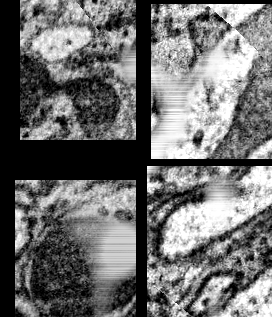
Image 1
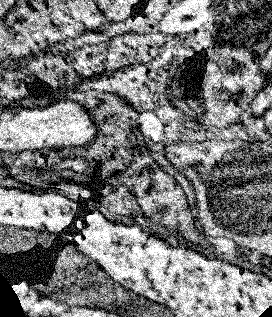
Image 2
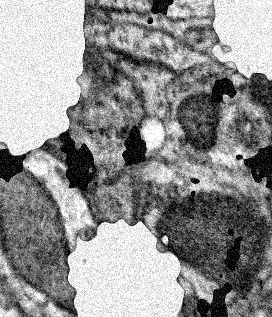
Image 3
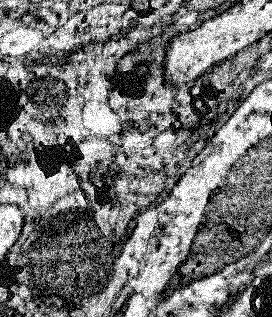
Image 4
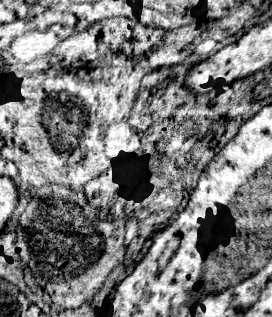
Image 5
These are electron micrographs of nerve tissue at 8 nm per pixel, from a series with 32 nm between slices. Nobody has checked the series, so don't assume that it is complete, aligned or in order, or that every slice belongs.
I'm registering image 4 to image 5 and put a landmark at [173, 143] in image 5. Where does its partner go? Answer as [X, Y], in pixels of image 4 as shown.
[164, 142]

